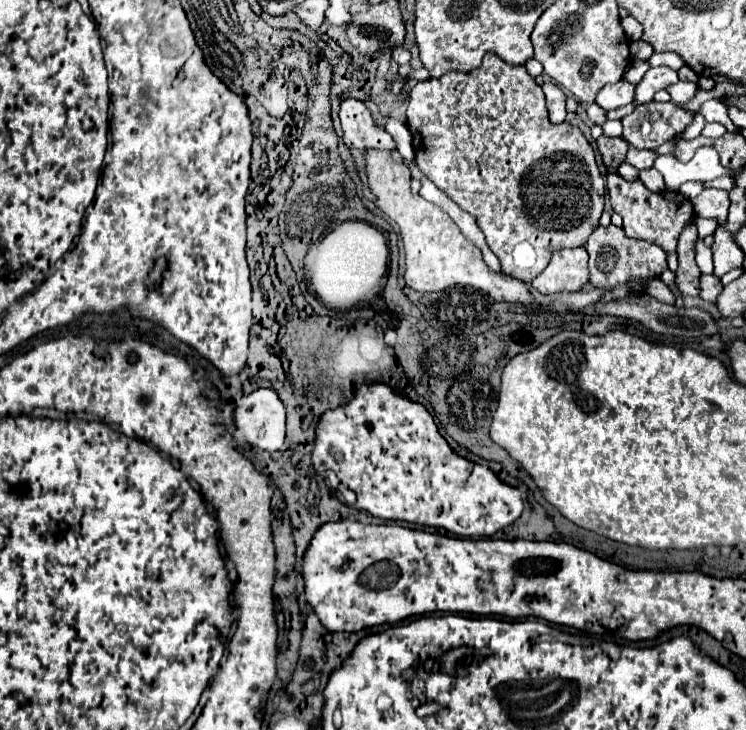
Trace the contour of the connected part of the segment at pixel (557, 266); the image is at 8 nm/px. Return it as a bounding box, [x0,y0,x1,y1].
[530,248,588,294]

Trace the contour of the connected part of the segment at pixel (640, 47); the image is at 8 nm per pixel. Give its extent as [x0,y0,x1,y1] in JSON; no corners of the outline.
[629,40,654,60]

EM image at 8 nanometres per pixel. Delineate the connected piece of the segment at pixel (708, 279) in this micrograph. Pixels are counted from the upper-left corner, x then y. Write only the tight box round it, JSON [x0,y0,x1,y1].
[700,276,722,302]

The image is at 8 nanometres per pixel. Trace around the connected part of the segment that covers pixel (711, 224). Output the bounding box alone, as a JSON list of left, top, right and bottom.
[696,218,718,239]

